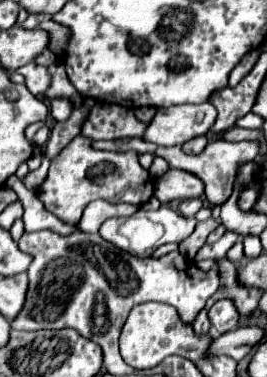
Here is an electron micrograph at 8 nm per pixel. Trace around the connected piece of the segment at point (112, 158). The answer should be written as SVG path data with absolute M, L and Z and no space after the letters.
M75 137L65 149L63 155L55 157L55 163L49 167L49 175L43 185L35 191L39 201L51 211L55 217L69 225L77 225L83 209L93 199L105 199L109 203L131 203L143 205L153 195L153 181L147 169L141 167L137 161L135 151L125 153L111 153L111 151L97 151L91 147L91 139Z

